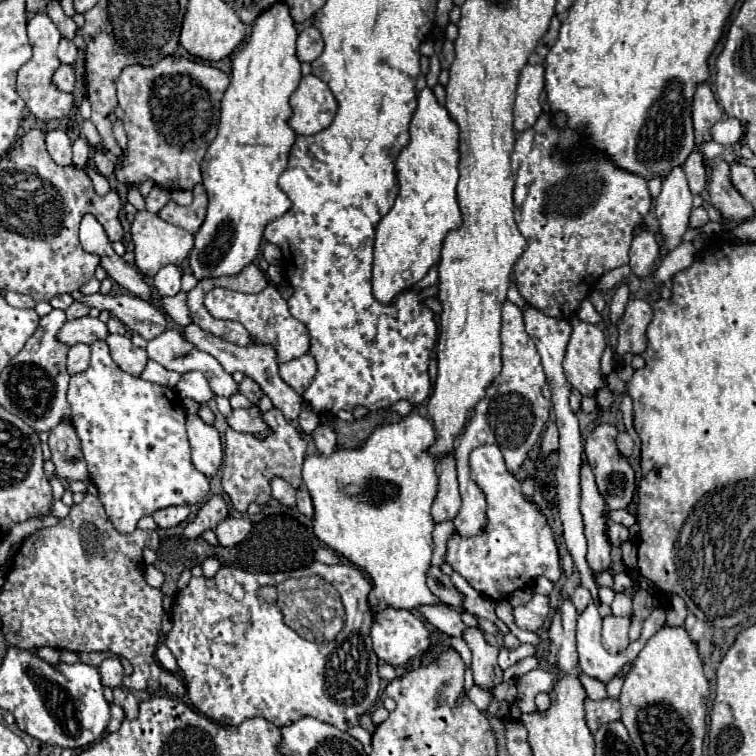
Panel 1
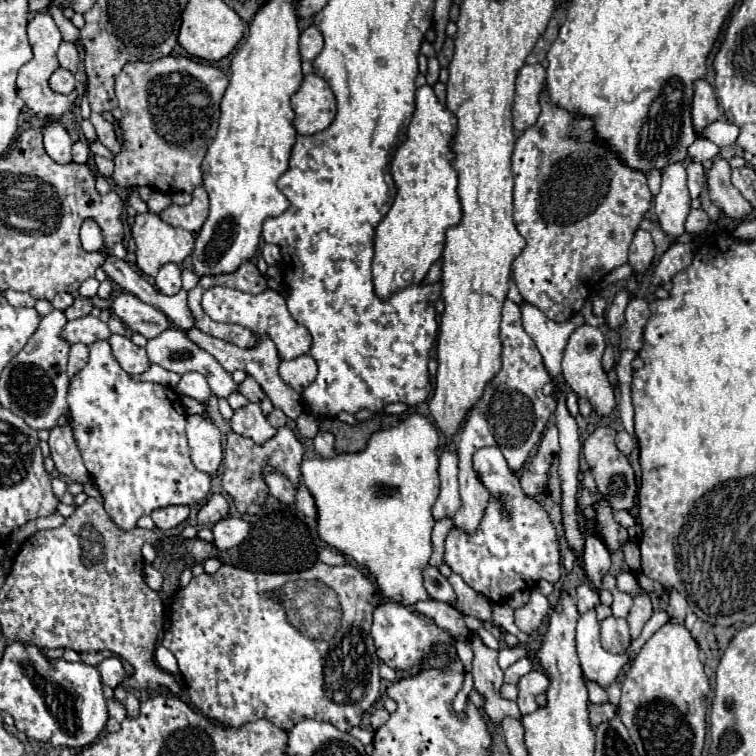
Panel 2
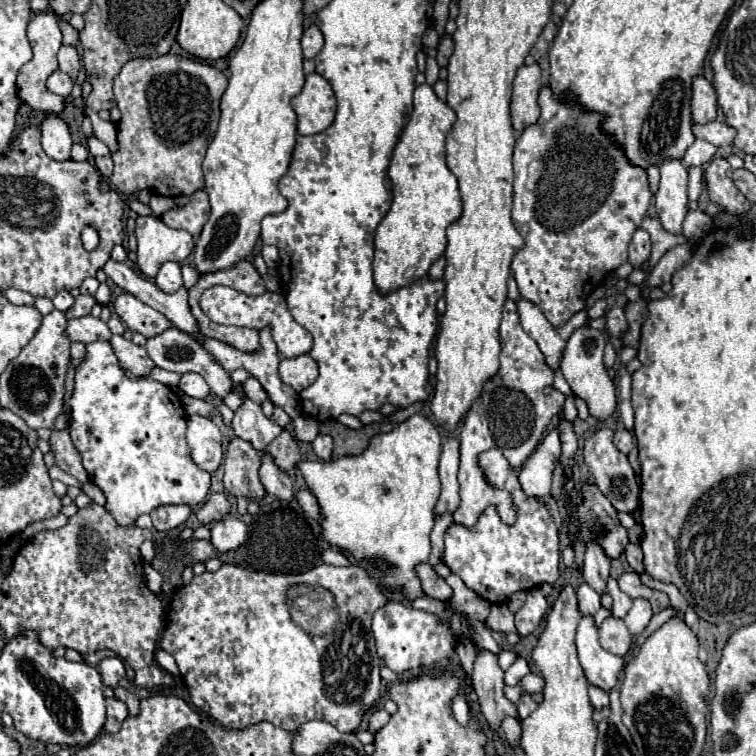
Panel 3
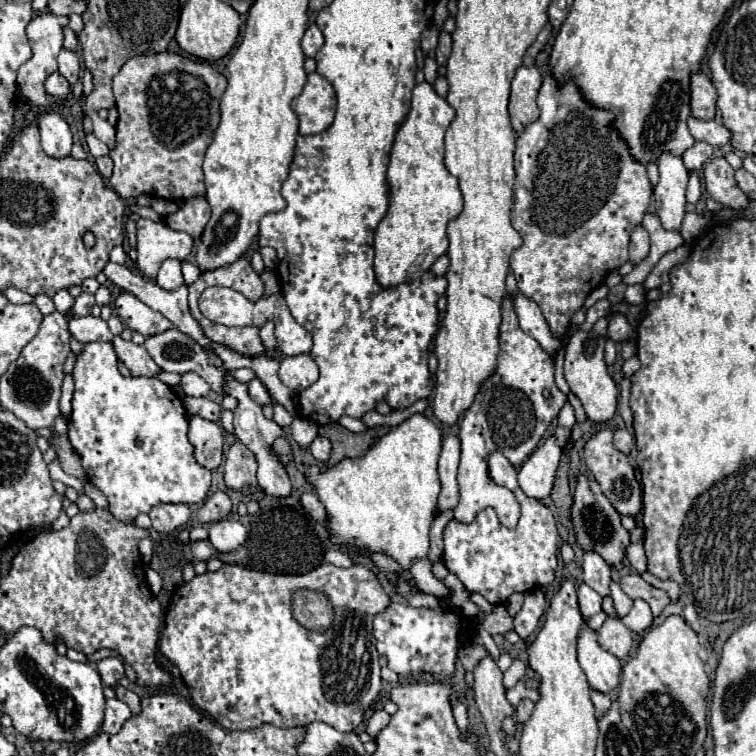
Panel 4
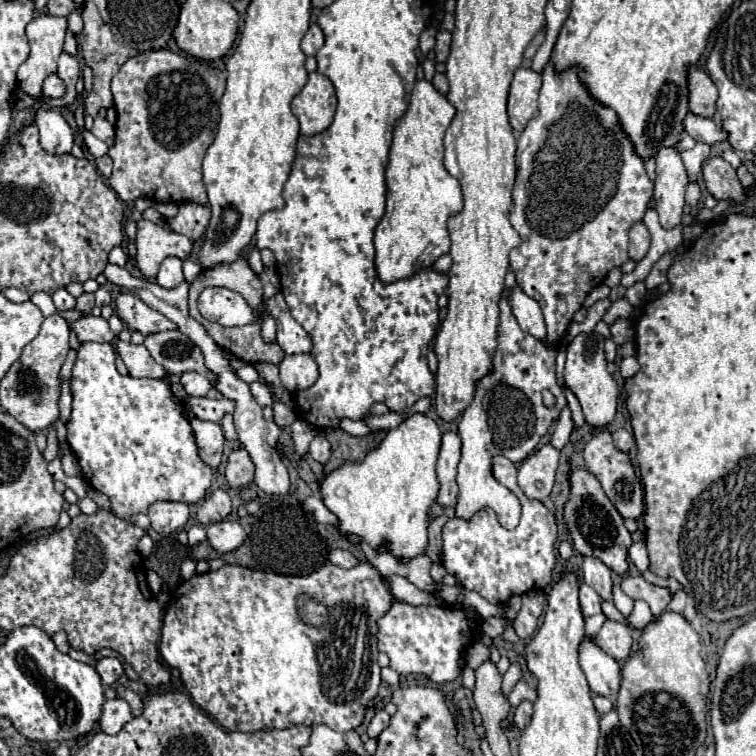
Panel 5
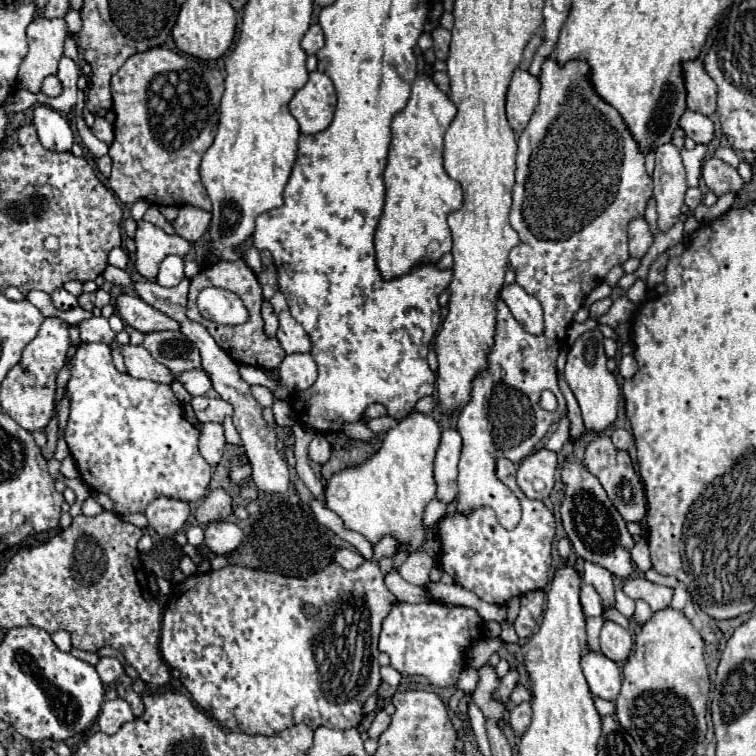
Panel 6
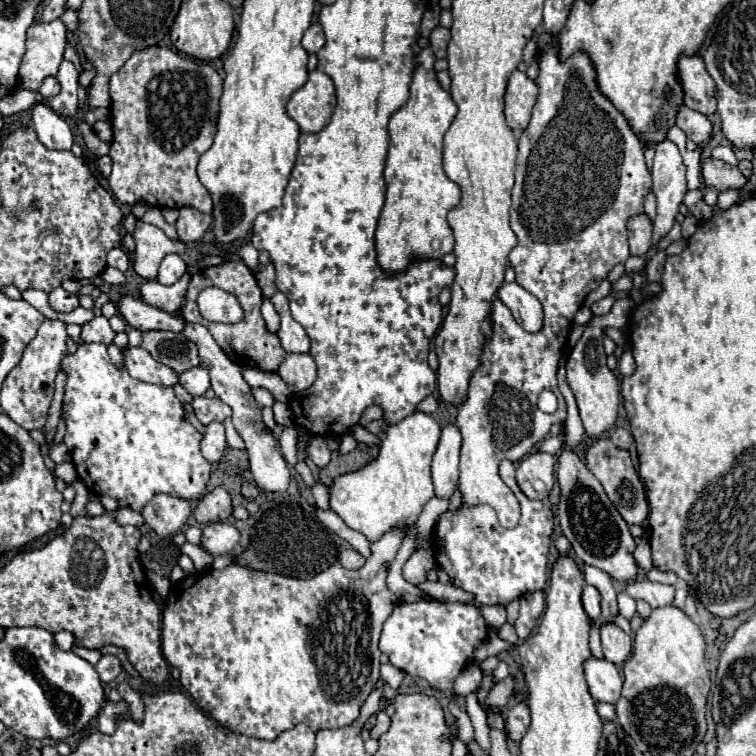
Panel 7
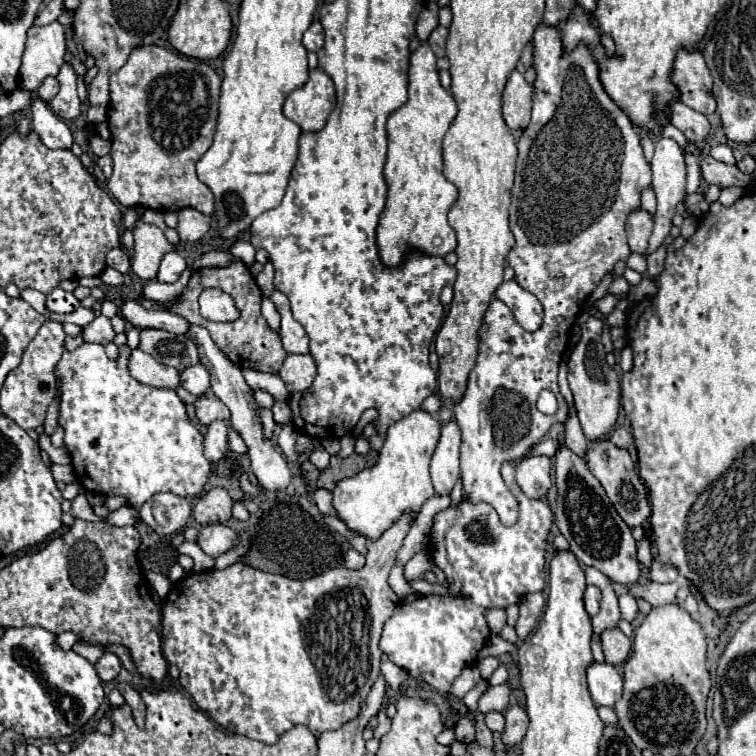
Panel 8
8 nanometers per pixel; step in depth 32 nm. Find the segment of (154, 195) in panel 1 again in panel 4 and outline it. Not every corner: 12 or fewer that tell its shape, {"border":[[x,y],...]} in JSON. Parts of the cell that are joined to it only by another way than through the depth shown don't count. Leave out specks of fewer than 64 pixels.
{"border":[[152,198],[152,208],[160,216],[176,212],[178,204],[172,200]]}

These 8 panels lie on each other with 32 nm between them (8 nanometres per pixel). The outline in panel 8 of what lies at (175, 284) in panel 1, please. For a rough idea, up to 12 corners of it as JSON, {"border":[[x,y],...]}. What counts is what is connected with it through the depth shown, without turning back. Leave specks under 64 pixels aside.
{"border":[[176,250],[160,262],[158,280],[176,282],[184,260]]}

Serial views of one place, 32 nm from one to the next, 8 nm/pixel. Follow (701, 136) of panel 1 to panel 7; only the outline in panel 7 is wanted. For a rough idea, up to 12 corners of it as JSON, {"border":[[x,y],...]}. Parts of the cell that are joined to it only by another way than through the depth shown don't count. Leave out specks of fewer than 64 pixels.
{"border":[[680,56],[676,78],[684,104],[716,112],[714,80],[704,60]]}

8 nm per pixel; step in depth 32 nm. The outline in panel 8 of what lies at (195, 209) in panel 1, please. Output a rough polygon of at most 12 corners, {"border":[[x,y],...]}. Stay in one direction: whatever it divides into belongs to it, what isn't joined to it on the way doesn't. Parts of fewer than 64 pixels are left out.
{"border":[[184,208],[178,214],[182,242],[200,240],[210,228],[210,216]]}

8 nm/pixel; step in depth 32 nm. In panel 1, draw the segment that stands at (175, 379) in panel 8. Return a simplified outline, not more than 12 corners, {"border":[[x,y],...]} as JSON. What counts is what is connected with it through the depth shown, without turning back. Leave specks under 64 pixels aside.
{"border":[[110,334],[106,344],[114,362],[128,374],[140,376],[148,356],[128,336]]}

